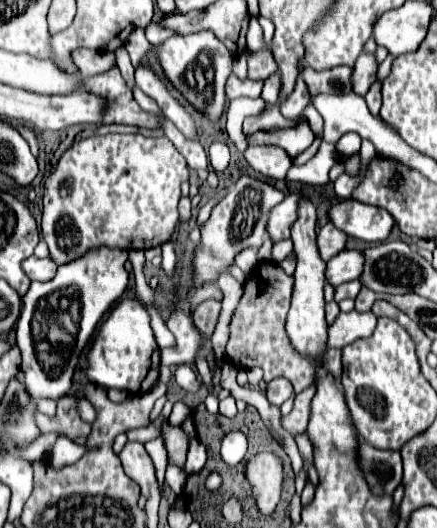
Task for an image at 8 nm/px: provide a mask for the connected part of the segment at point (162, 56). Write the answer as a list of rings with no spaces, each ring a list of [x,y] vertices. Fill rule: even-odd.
[[[144,29],[134,31],[134,35],[126,41],[126,51],[130,55],[130,61],[134,67],[140,65],[140,61],[146,55],[156,55],[158,63],[166,75],[166,79],[176,87],[176,91],[182,93],[182,97],[198,111],[202,111],[210,119],[210,111],[224,111],[226,109],[226,95],[224,95],[224,83],[228,75],[232,73],[232,53],[218,43],[214,33],[210,31],[198,31],[190,35],[174,35],[160,45],[150,45],[144,37]]]

